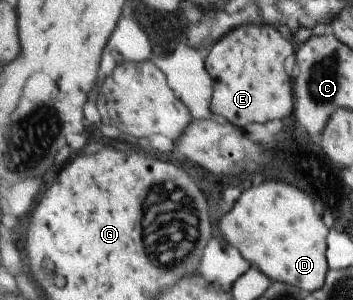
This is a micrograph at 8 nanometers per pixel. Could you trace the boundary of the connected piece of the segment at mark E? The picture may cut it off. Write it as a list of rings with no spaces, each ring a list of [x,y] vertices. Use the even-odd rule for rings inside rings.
[[[251,25],[231,31],[231,35],[223,37],[211,48],[207,57],[206,68],[215,85],[212,110],[240,128],[249,123],[269,123],[273,119],[289,117],[296,105],[285,61],[293,53],[291,41],[287,41],[273,25]]]

